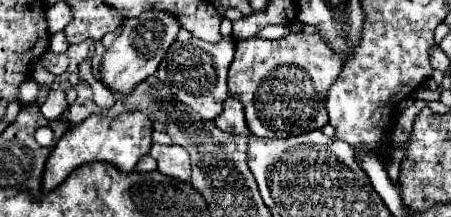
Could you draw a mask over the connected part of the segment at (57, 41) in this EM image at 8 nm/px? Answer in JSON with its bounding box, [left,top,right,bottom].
[49,32,69,52]

